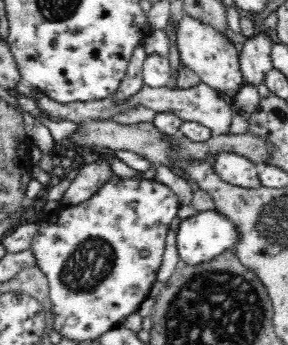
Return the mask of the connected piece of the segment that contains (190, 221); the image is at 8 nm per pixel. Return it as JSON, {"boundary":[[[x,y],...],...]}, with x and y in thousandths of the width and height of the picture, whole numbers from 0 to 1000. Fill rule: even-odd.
{"boundary":[[[750,609],[691,612],[628,635],[615,661],[615,725],[632,762],[681,771],[813,716],[809,646]]]}

